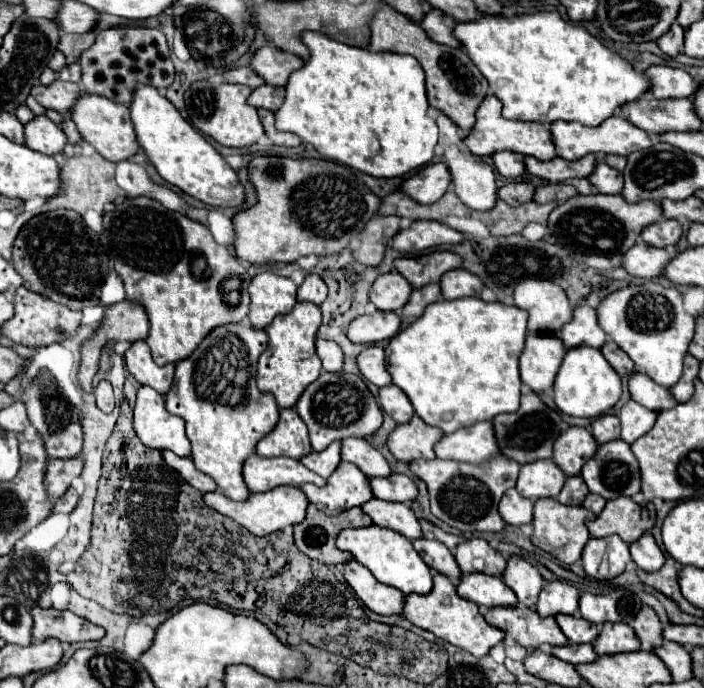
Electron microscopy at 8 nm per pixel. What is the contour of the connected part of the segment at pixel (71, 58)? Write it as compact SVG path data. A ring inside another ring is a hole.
M60 30L60 42L58 42L58 50L66 56L66 64L74 64L78 62L80 54L84 50L88 50L96 40L94 32L86 32L86 34L66 34Z

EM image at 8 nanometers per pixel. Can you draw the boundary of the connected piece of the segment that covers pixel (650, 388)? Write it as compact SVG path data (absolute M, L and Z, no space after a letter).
M632 374L628 380L630 398L638 404L642 404L648 410L660 412L676 406L678 402L670 396L670 390L664 386L658 386L654 380L646 378L646 374Z

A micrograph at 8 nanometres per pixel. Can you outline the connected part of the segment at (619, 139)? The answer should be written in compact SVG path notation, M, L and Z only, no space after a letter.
M612 116L606 122L602 122L598 128L582 126L578 122L554 122L554 124L550 124L550 132L552 132L552 140L556 144L556 152L564 160L578 160L586 154L598 154L598 152L628 156L634 150L646 150L652 146L650 136L644 130L630 124L622 116Z

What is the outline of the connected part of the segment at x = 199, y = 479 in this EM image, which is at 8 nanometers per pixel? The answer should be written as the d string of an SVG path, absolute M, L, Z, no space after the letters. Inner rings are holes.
M164 450L162 456L164 456L166 464L168 464L170 468L174 468L176 472L180 472L180 476L182 476L192 488L196 488L196 490L200 490L200 492L204 492L204 494L206 494L206 492L214 492L214 490L218 488L216 482L214 482L210 476L206 476L204 472L200 472L190 458L180 458L180 456L176 456L176 454L168 452L168 450Z

